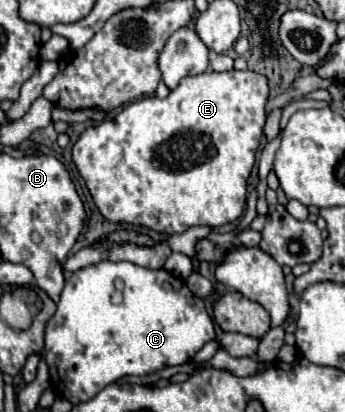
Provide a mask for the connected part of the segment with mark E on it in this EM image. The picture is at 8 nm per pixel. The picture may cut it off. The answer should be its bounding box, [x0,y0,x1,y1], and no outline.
[73,70,269,234]

